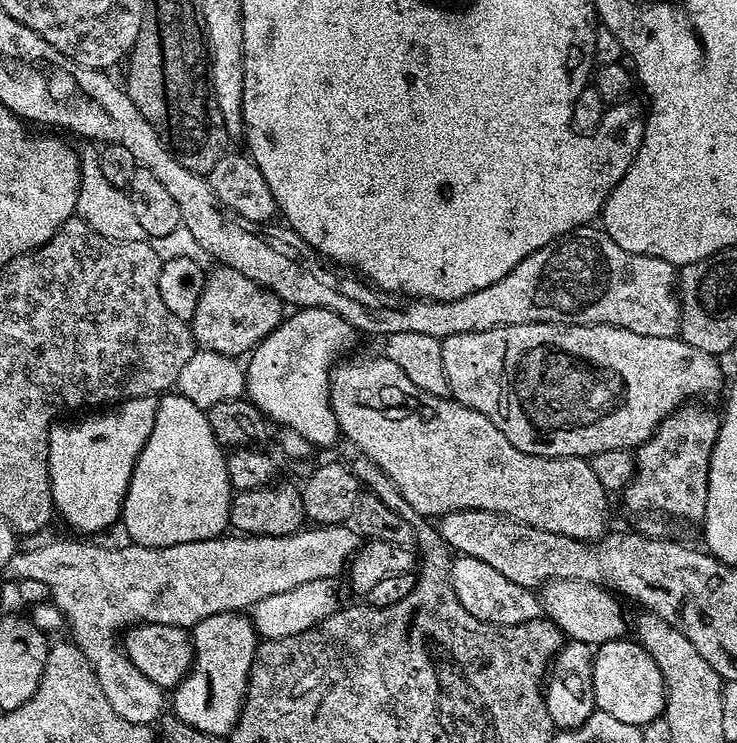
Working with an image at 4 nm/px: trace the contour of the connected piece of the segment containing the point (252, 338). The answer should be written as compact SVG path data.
M225 266L214 268L207 273L198 310L194 310L190 321L192 339L197 349L240 358L251 353L280 325L286 315L286 305L269 288L238 274L238 270Z

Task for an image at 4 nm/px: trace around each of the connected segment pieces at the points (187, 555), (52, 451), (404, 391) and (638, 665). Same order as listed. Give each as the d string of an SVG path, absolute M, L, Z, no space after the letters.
M342 524L308 526L301 531L292 533L290 536L225 534L215 540L182 542L178 546L162 546L161 548L151 548L150 546L142 546L131 542L125 543L125 548L103 548L100 544L87 544L84 541L87 539L84 538L72 539L76 540L52 540L49 544L42 545L41 548L28 548L25 552L24 549L18 550L10 558L10 562L6 562L6 566L2 570L3 575L9 580L33 579L46 582L52 594L51 603L55 604L56 609L63 614L65 625L76 631L74 643L82 650L82 654L86 654L86 658L98 678L98 686L102 686L102 694L106 694L106 702L110 702L110 706L114 706L114 714L118 714L118 718L126 718L126 722L147 724L149 726L155 725L161 719L162 713L165 711L163 708L166 708L166 692L165 689L160 688L154 682L150 682L150 678L146 678L146 674L142 674L142 670L138 670L138 666L134 666L134 662L128 660L128 655L124 653L118 643L118 637L121 633L131 628L133 624L176 624L179 628L188 630L191 629L193 624L202 622L202 618L210 618L210 614L244 612L251 609L259 600L269 598L274 594L282 594L283 591L293 590L293 588L301 586L304 582L313 582L314 579L332 580L336 578L340 571L341 575L349 567L352 557L356 555L362 544L362 540L356 537L356 532L352 529L352 526Z
M135 396L119 401L114 410L97 411L100 412L97 416L84 416L73 424L53 423L48 435L48 473L52 506L59 519L61 516L76 531L73 533L104 532L115 520L117 523L121 519L136 460L142 454L154 428L157 403L155 396Z
M383 355L368 356L365 360L358 361L357 364L344 363L337 363L332 370L332 378L328 381L328 397L330 398L330 406L334 410L334 418L340 427L340 435L345 441L348 439L356 447L355 451L359 455L370 458L386 473L390 482L394 482L394 486L398 486L398 490L402 490L402 498L406 498L406 502L410 502L410 506L418 515L425 518L439 518L446 512L473 508L474 510L500 512L503 516L512 516L515 520L521 520L524 524L534 526L538 530L550 530L554 534L566 534L575 540L587 542L598 540L605 535L606 527L604 528L604 523L608 520L608 498L610 496L602 484L598 482L597 475L594 474L594 470L591 469L589 461L585 457L535 456L518 450L508 441L506 434L502 434L502 430L498 430L498 426L494 426L494 422L490 422L490 418L486 418L486 414L478 414L478 410L470 410L466 406L457 404L451 398L431 396L422 390L418 390L418 386L414 386L410 382L410 378L406 378L406 374L402 374L402 370L398 370L398 366L394 366L394 362L384 359Z
M632 638L608 641L595 649L592 658L592 685L599 711L618 718L618 722L646 725L664 714L666 686L658 662Z

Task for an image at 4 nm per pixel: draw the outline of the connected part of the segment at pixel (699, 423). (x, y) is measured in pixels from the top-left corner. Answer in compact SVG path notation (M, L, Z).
M712 408L680 410L635 449L636 472L623 489L624 504L632 512L657 512L672 520L703 521L710 454L718 438L721 413Z

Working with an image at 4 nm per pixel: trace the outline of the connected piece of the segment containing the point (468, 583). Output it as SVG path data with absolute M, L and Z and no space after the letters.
M457 555L448 573L452 592L458 598L458 602L462 602L462 606L466 606L466 610L482 622L514 626L541 619L541 597L533 589L518 586L518 582L510 582L506 574L498 574L494 566L486 566L486 562L478 558Z

